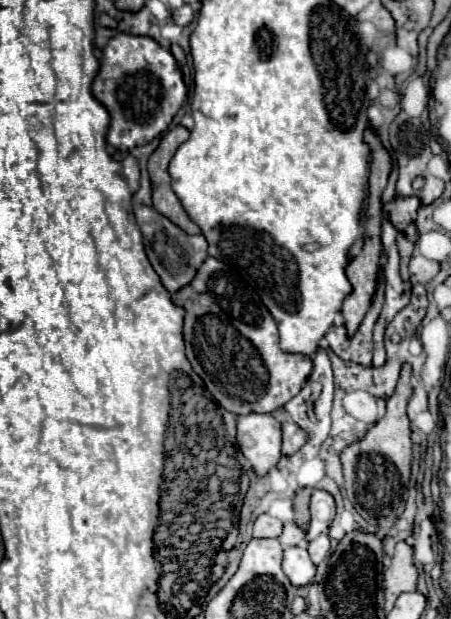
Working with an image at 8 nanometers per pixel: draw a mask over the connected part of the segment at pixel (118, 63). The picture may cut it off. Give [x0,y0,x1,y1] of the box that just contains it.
[91,33,187,151]

